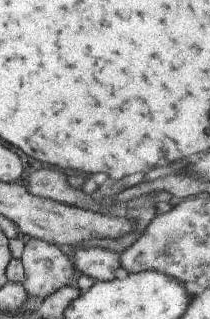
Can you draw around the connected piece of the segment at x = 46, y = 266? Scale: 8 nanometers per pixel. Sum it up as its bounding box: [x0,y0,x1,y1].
[20,237,75,301]

